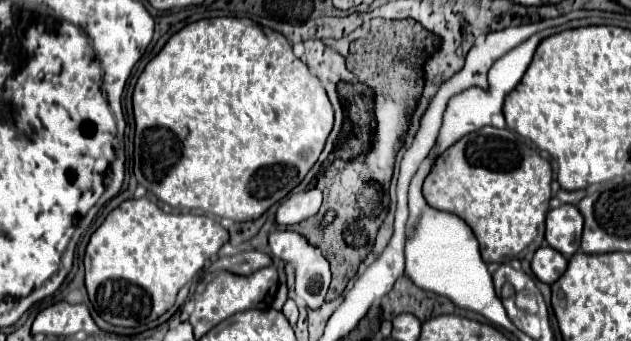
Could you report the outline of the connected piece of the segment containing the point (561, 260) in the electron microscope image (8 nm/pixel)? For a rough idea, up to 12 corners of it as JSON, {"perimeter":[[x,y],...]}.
{"perimeter":[[551,247],[535,251],[531,269],[547,285],[567,269],[567,257]]}

